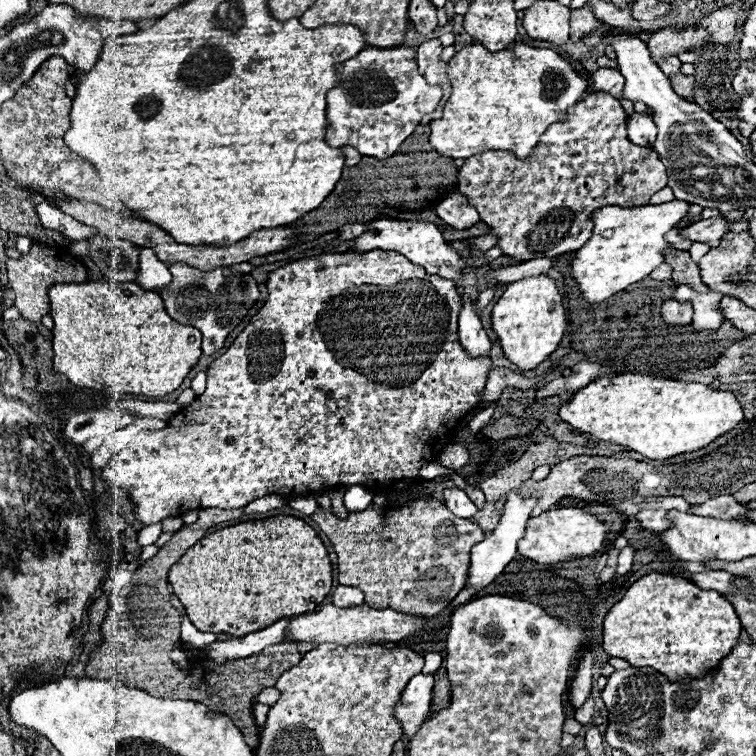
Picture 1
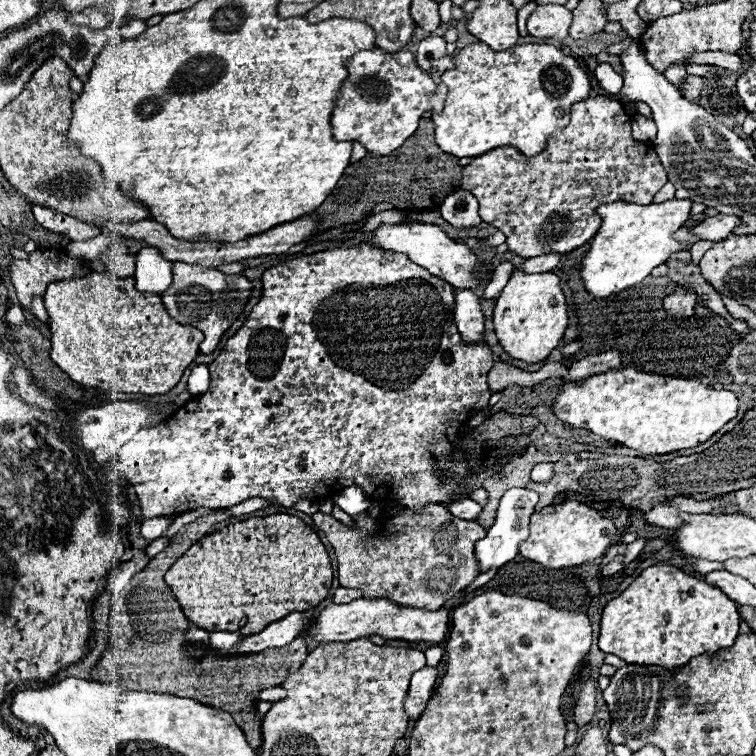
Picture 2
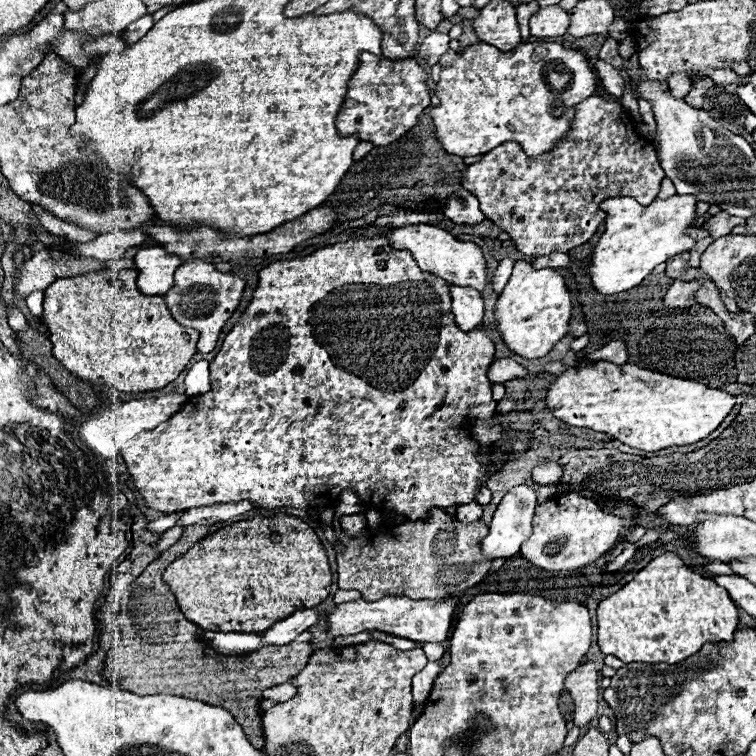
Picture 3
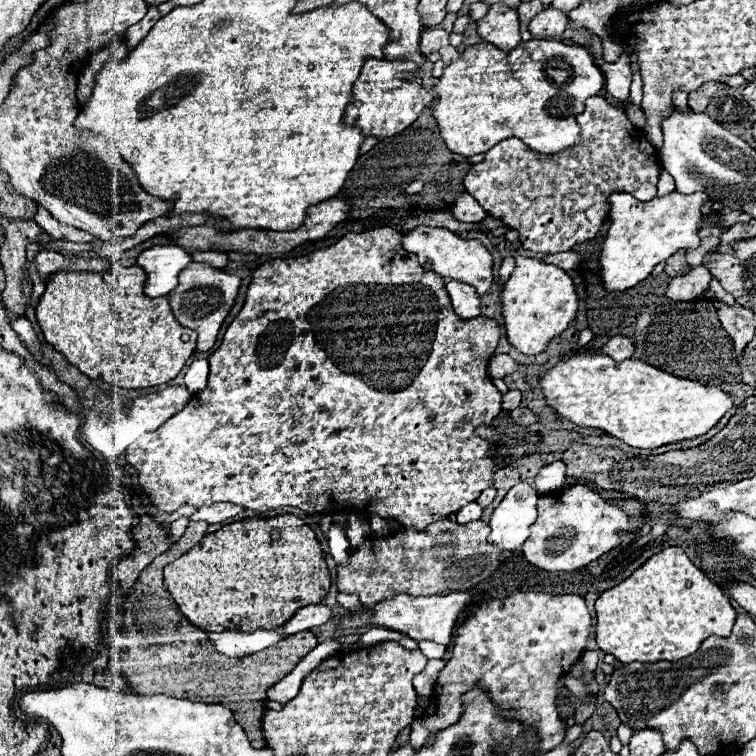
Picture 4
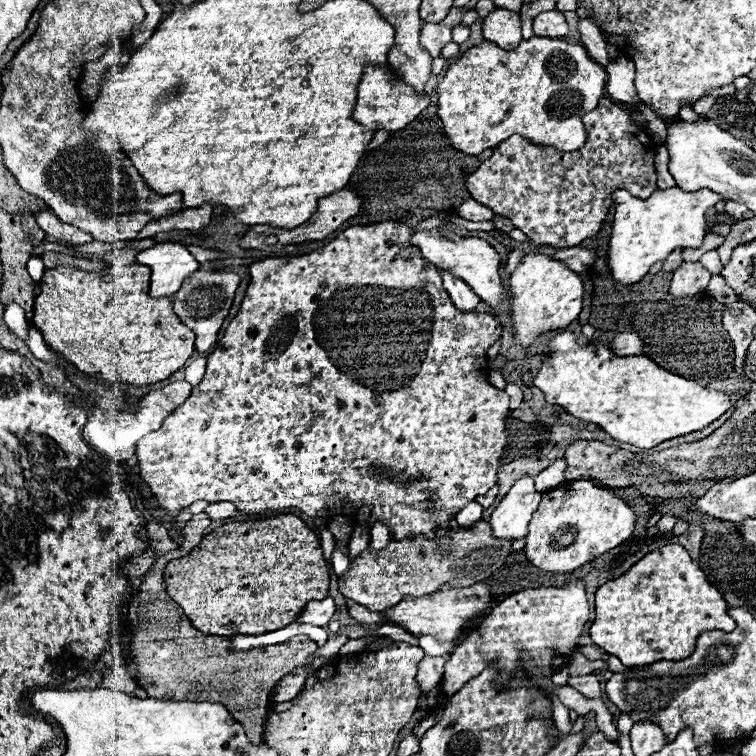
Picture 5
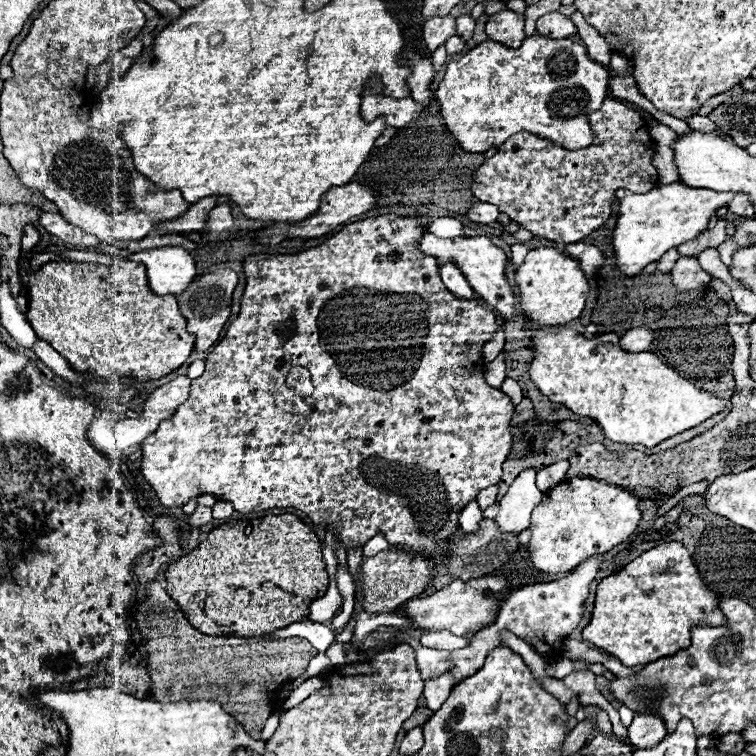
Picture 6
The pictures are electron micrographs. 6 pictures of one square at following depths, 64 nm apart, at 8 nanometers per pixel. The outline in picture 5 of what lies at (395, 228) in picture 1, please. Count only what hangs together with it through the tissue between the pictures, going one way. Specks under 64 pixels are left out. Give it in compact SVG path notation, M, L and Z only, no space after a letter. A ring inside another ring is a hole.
M432 228L432 230L416 230L410 238L412 246L416 246L420 250L420 256L426 264L434 264L438 270L446 270L452 276L464 280L478 296L480 300L488 302L490 306L498 306L500 302L504 302L508 298L506 288L502 286L500 280L500 256L498 252L482 238L464 238L458 234L448 234L440 228Z

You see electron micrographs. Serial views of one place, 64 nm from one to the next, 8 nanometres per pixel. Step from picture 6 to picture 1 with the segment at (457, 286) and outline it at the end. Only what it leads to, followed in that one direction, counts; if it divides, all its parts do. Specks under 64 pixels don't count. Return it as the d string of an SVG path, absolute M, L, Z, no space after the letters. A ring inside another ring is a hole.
M464 296L462 310L460 310L458 336L460 336L462 348L464 348L472 358L488 356L488 354L490 354L492 342L490 342L490 338L486 336L486 332L484 332L484 328L482 328L482 324L480 324L478 314L474 314L472 302L470 302L466 296Z

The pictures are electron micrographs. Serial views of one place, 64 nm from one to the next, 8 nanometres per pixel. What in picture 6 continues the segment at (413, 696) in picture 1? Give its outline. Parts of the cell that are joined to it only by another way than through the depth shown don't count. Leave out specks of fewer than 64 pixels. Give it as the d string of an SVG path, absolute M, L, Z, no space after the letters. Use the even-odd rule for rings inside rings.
M414 646L416 648L416 660L418 660L418 670L420 670L420 676L422 680L430 680L430 678L436 678L444 672L448 672L450 668L450 652L446 650L430 650L430 648L424 648L424 646Z

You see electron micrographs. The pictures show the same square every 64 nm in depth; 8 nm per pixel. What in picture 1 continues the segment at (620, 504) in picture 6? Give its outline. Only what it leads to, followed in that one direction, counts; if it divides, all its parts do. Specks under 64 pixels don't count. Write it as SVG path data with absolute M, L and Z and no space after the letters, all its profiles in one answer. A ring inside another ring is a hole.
M556 508L528 520L526 532L518 542L518 552L540 564L568 562L578 556L596 554L604 546L608 532L610 530L606 524L598 522L598 518L592 514L586 514L582 508Z

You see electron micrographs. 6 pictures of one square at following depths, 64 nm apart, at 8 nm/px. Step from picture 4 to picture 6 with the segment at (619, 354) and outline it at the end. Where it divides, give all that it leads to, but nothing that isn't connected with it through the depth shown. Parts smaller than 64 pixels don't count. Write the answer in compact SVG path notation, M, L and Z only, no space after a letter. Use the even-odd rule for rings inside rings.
M638 326L620 336L620 348L626 352L644 352L652 346L652 330Z

